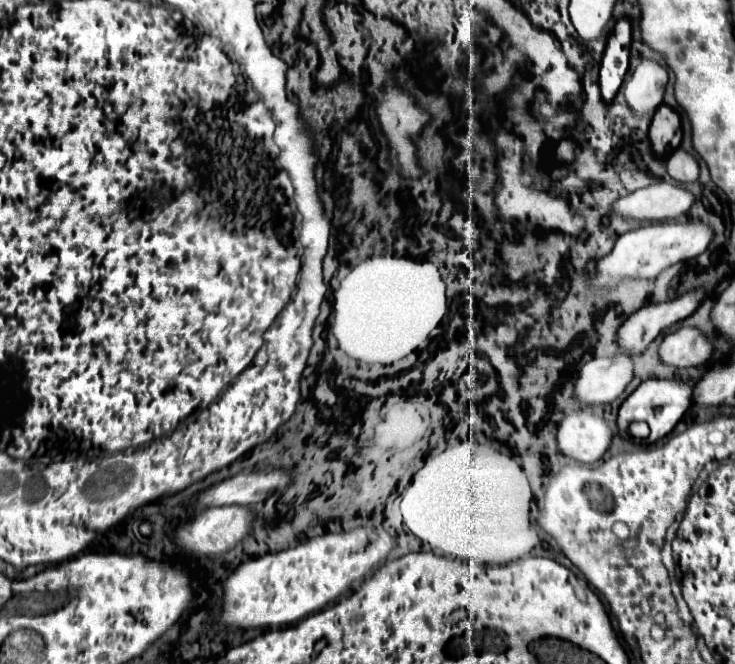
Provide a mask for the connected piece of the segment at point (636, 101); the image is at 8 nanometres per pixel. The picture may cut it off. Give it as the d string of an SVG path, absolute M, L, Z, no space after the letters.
M644 60L624 86L624 96L630 110L636 116L652 116L662 104L666 84L668 72L660 64Z

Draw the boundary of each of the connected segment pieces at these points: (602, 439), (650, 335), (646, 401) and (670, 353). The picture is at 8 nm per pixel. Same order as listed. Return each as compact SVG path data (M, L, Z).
M590 408L574 410L562 420L556 440L564 456L582 464L592 464L608 450L612 430L600 416L592 414Z
M692 290L682 294L680 298L640 308L618 328L616 334L618 346L626 354L632 356L642 354L662 330L670 328L674 322L688 318L698 308L702 298L704 298L702 290Z
M646 380L646 382L642 382L620 406L618 420L616 420L620 438L626 436L628 424L632 420L644 420L650 426L650 436L644 440L646 444L654 444L656 440L664 438L676 426L676 422L682 418L682 414L692 406L692 388L694 388L694 384L686 384L680 380Z
M680 328L664 336L658 356L674 368L690 368L704 364L712 354L712 342L698 328Z

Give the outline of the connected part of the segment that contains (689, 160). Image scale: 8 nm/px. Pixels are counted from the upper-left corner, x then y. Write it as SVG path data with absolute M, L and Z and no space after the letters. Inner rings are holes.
M678 148L666 160L666 168L668 168L668 174L680 184L692 184L698 180L698 162L682 148Z

